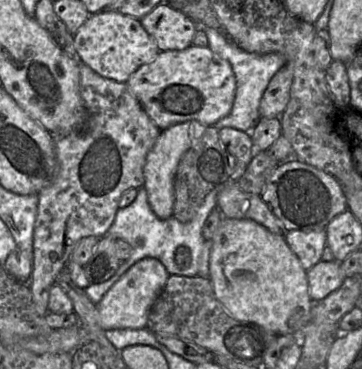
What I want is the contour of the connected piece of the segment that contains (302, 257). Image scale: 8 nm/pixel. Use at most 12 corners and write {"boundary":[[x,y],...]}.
{"boundary":[[325,229],[284,238],[306,271],[321,260]]}

